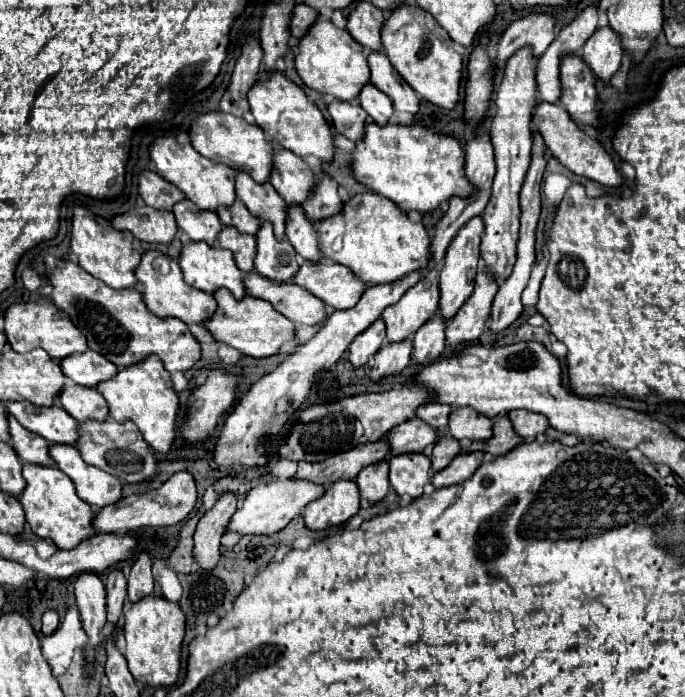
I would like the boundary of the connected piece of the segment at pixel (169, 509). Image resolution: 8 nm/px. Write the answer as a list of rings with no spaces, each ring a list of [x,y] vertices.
[[[188,471],[174,473],[160,489],[152,489],[146,493],[130,495],[118,501],[116,505],[108,505],[100,509],[94,517],[94,527],[102,533],[126,533],[140,527],[166,527],[184,521],[198,501],[196,481]]]

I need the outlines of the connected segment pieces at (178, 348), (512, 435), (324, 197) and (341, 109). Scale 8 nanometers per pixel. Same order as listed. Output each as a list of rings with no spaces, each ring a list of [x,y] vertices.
[[[66,261],[64,269],[50,271],[50,283],[54,287],[52,301],[78,325],[78,329],[86,335],[88,347],[94,349],[96,353],[104,355],[108,361],[112,361],[118,367],[130,367],[140,361],[144,361],[150,355],[158,355],[164,361],[164,367],[170,373],[176,371],[188,371],[200,361],[200,343],[194,339],[190,333],[188,325],[182,323],[180,319],[160,319],[152,311],[146,311],[146,303],[142,303],[142,295],[136,289],[112,289],[100,279],[94,279],[90,273],[82,271],[80,265]]]
[[[502,417],[502,419],[494,419],[494,437],[488,441],[474,441],[470,449],[480,449],[494,457],[500,457],[500,455],[506,455],[516,445],[520,445],[522,441],[524,439],[514,431],[510,419]]]
[[[320,175],[316,179],[316,187],[314,193],[310,195],[310,199],[302,205],[306,217],[316,223],[322,221],[326,217],[334,217],[336,213],[342,213],[342,199],[338,195],[338,185],[334,179],[330,179],[328,175]]]
[[[334,101],[328,105],[328,111],[330,111],[336,133],[344,135],[346,139],[350,139],[354,143],[358,139],[362,139],[362,131],[366,127],[368,115],[366,115],[366,111],[362,111],[358,101],[354,101],[354,105],[344,103],[344,101]]]

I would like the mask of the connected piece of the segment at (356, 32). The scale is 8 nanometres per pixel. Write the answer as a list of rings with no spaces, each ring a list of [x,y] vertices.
[[[360,1],[348,17],[348,33],[366,49],[382,51],[380,29],[384,23],[384,13],[368,1]]]

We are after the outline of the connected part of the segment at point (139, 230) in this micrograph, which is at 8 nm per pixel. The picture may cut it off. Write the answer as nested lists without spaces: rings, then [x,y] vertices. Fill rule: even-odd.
[[[134,207],[130,213],[114,217],[112,227],[130,231],[140,241],[164,245],[170,245],[178,231],[172,211],[158,211],[152,207]]]

